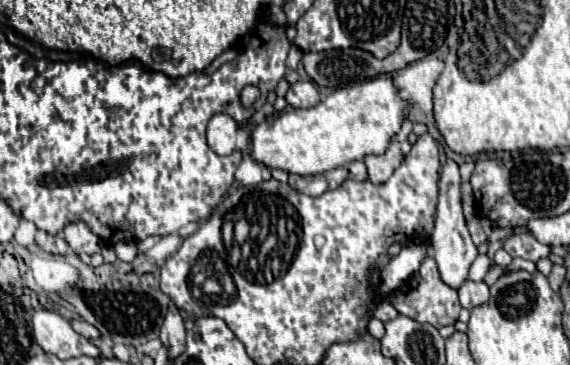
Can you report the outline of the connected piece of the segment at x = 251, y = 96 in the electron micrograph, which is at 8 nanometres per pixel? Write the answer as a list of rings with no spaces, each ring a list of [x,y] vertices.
[[[247,85],[243,91],[241,91],[241,105],[243,107],[251,107],[255,101],[259,99],[259,89],[255,85]]]

